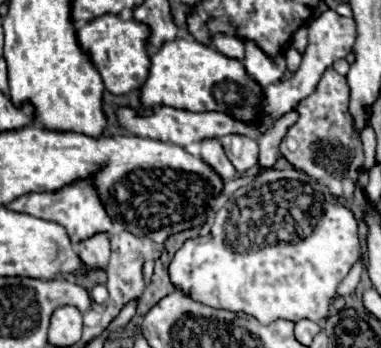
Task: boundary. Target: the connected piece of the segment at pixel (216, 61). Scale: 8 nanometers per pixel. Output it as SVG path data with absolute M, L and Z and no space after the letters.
M171 40L151 56L149 76L141 86L141 104L145 108L171 106L191 112L217 110L251 122L257 118L261 104L261 86L245 74L245 66L239 60L227 58L197 40Z

